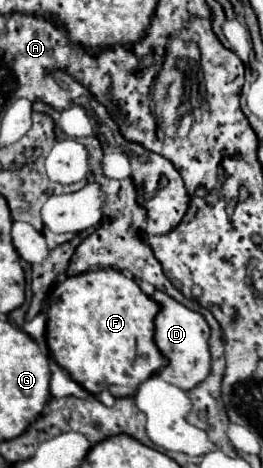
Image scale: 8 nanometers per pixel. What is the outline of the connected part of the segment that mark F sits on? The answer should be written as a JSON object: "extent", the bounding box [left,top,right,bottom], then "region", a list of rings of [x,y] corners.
{"extent":[47,269,167,397],"region":[[[97,269],[73,277],[63,277],[51,289],[49,301],[51,305],[47,309],[47,345],[51,357],[85,391],[95,395],[107,389],[113,397],[131,397],[143,381],[147,381],[167,363],[153,343],[153,319],[159,311],[159,305],[151,297],[143,295],[135,279],[125,277],[117,269]]]}

